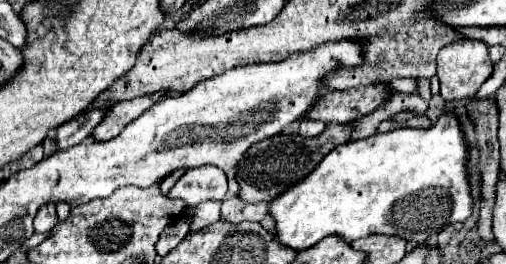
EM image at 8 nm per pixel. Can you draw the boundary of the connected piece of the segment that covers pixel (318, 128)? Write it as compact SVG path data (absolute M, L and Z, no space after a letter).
M301 121L299 125L299 133L303 137L317 137L321 135L321 131L325 131L325 123L319 123L319 121Z

